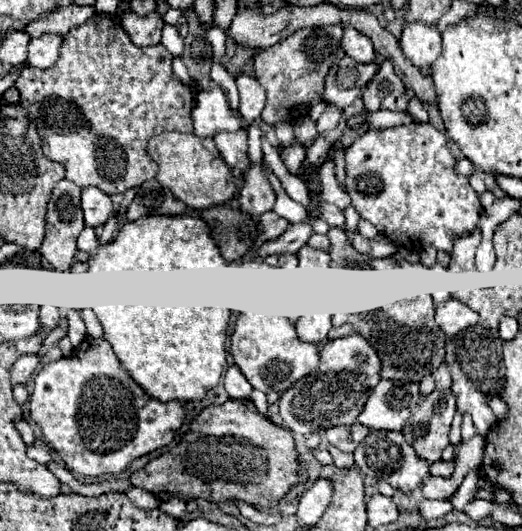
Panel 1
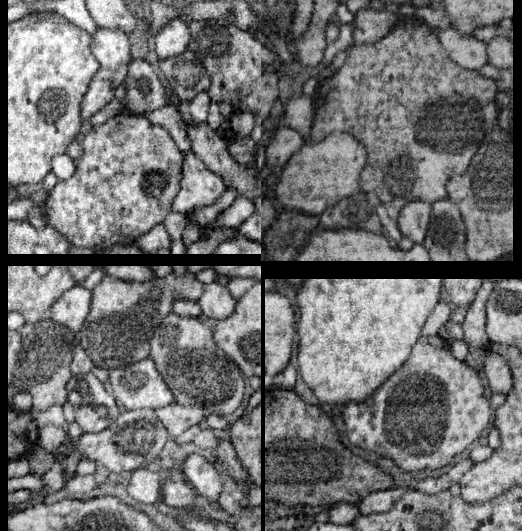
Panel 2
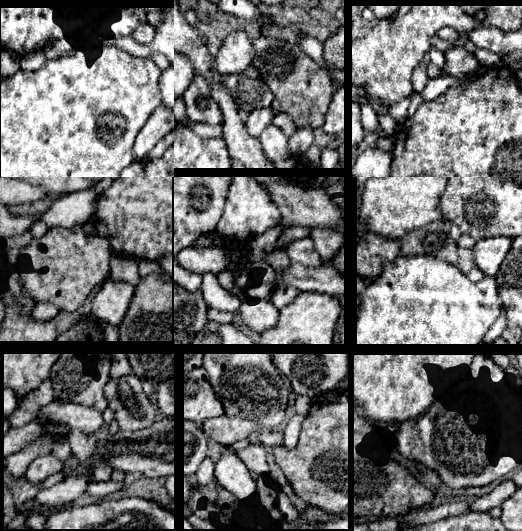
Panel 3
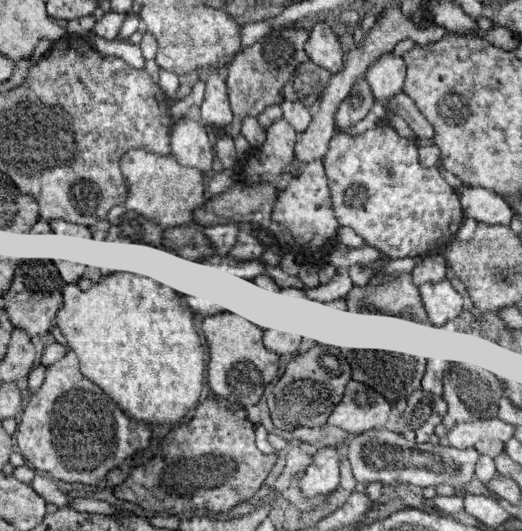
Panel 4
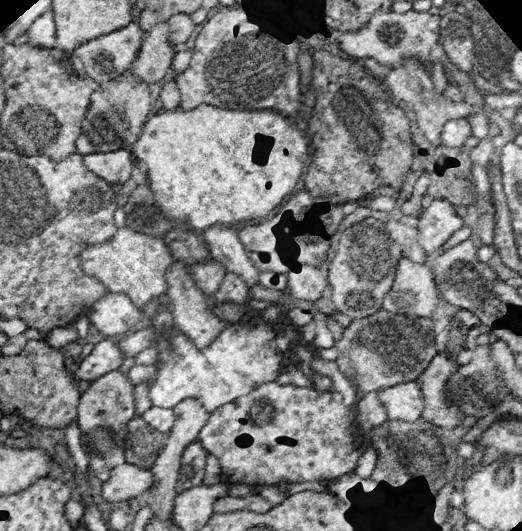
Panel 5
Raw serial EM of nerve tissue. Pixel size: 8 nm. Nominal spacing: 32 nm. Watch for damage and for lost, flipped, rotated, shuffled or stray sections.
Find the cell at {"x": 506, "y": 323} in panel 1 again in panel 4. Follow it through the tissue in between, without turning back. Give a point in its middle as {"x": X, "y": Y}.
{"x": 513, "y": 317}

